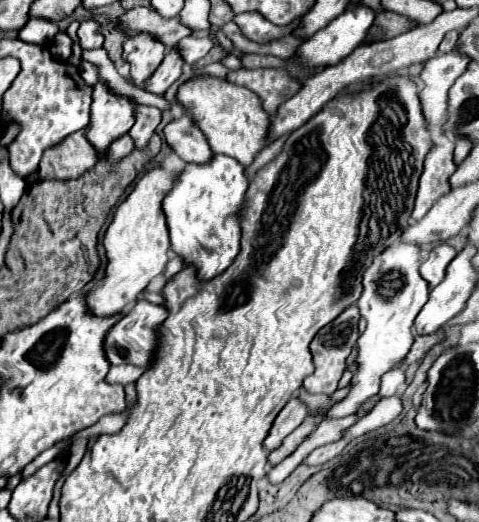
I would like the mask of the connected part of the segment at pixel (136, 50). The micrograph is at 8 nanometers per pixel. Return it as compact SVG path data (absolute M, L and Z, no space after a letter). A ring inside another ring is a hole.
M144 33L126 39L122 57L130 63L130 79L134 85L142 85L154 73L158 63L162 63L164 51L166 47L160 41Z

